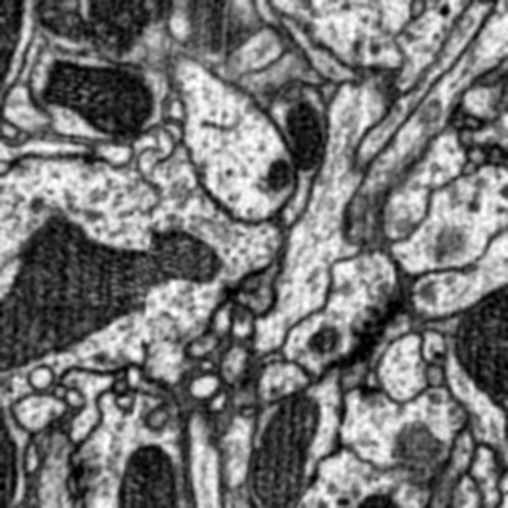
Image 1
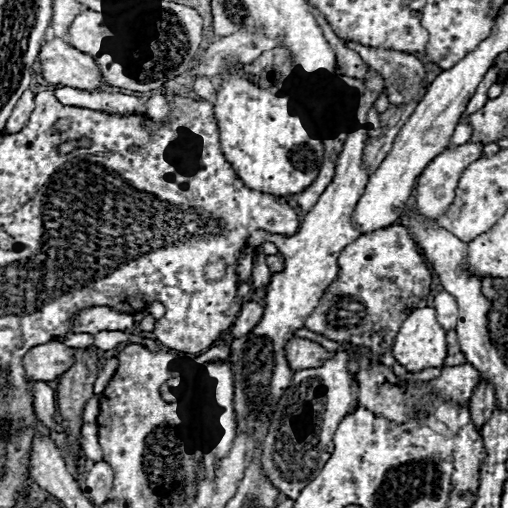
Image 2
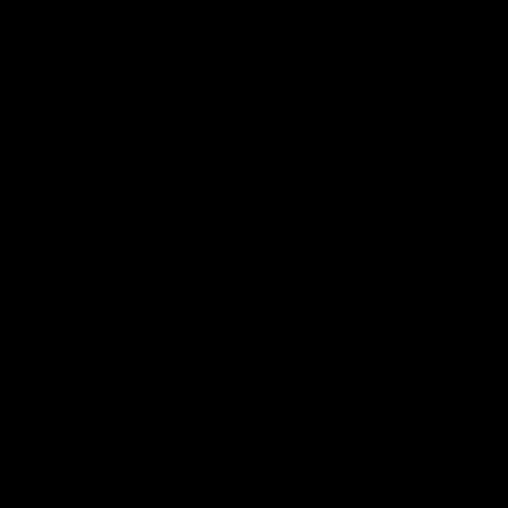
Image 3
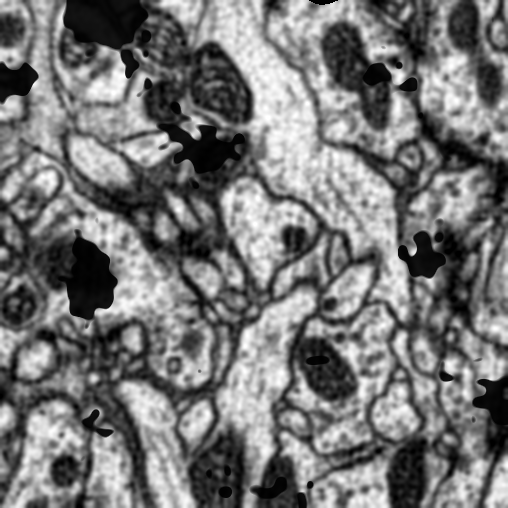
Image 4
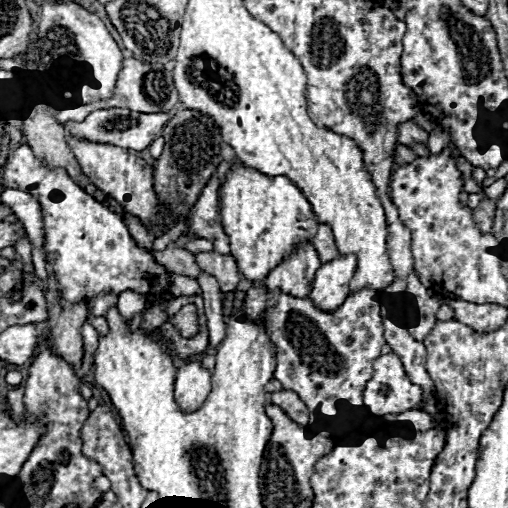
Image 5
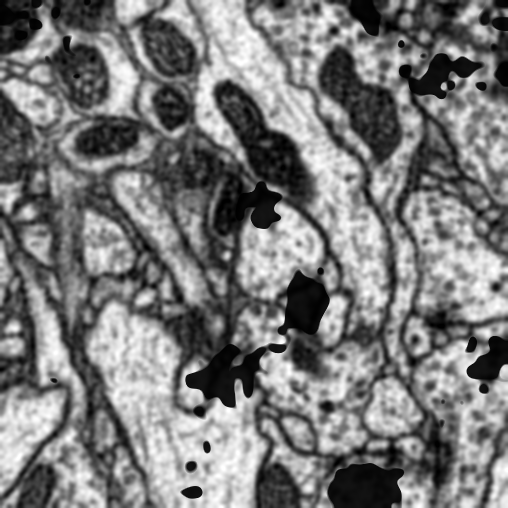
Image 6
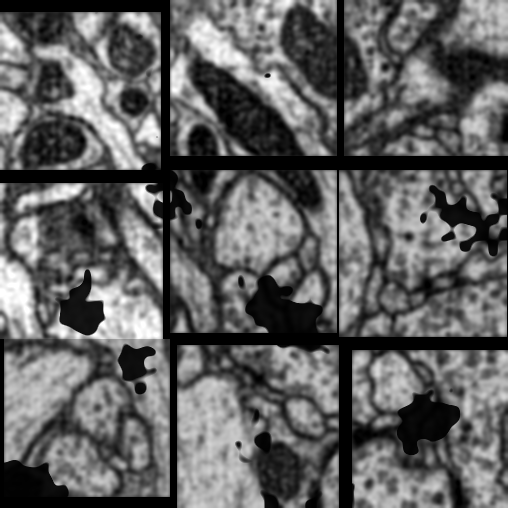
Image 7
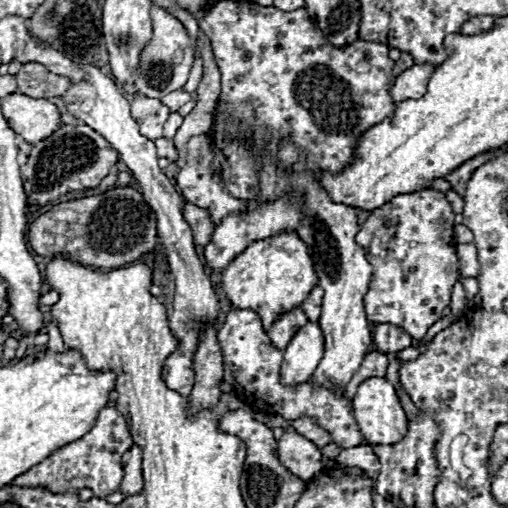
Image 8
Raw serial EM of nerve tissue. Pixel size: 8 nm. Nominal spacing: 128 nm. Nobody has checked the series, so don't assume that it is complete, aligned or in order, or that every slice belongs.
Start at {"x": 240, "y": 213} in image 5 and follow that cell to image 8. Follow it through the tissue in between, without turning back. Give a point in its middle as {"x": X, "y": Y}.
{"x": 274, "y": 275}

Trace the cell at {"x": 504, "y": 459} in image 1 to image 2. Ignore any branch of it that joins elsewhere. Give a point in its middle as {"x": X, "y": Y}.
{"x": 448, "y": 254}

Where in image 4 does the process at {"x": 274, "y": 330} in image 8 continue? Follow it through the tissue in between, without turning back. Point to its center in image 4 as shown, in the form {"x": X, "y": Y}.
{"x": 312, "y": 266}

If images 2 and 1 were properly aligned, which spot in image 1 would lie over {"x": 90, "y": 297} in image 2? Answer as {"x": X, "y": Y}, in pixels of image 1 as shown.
{"x": 66, "y": 351}

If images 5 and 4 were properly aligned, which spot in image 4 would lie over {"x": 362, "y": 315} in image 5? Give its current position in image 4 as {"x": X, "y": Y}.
{"x": 368, "y": 341}

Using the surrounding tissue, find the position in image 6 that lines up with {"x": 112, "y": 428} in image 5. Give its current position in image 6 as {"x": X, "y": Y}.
{"x": 114, "y": 439}

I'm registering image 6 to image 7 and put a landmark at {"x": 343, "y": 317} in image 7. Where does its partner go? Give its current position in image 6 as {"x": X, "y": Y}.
{"x": 358, "y": 353}

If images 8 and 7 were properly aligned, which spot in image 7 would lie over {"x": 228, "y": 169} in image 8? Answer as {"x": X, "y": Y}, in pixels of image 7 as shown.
{"x": 215, "y": 129}

